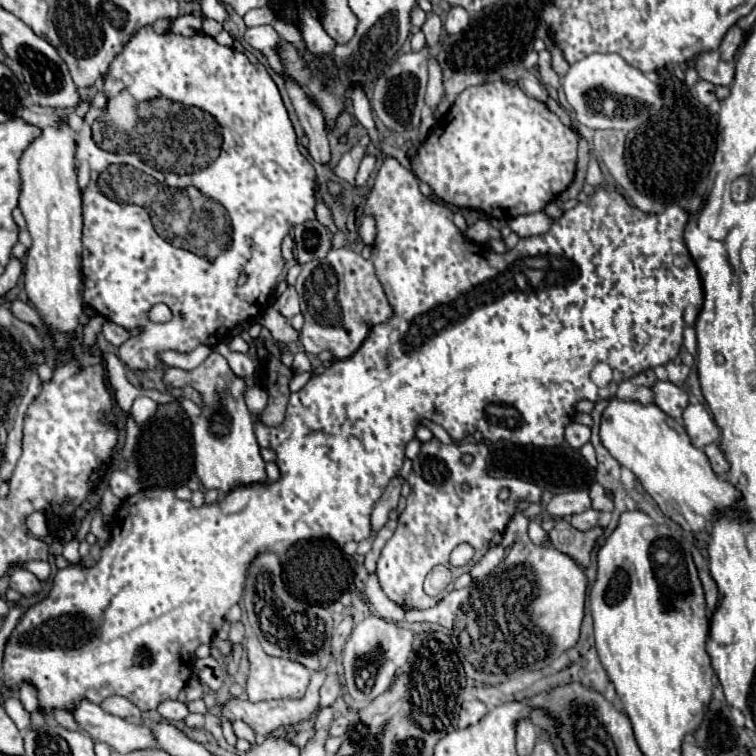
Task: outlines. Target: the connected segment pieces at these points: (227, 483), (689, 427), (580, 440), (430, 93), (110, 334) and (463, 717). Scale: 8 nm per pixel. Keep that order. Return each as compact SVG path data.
M211 352L209 358L191 372L171 368L165 374L165 380L167 384L191 384L201 394L201 416L193 424L191 434L195 442L195 472L205 490L217 488L225 494L237 484L265 482L265 462L259 454L259 444L253 434L251 412L245 406L247 384L243 378L233 374L227 360L221 354Z
M689 404L683 412L685 430L697 448L705 448L719 440L719 428L703 404Z
M571 422L569 428L565 428L565 442L571 444L573 448L581 448L583 444L587 444L591 438L591 428Z
M431 58L431 60L429 60L429 84L427 84L427 92L425 92L425 104L427 104L429 108L435 108L441 98L443 98L441 70L437 68L437 62Z
M105 322L101 332L103 332L103 336L107 338L107 342L111 342L113 346L121 346L129 336L135 334L135 332L127 332L125 328L121 328L121 326L113 324L113 322Z
M479 700L463 702L461 714L459 714L459 728L467 728L471 724L477 724L487 714L487 706Z

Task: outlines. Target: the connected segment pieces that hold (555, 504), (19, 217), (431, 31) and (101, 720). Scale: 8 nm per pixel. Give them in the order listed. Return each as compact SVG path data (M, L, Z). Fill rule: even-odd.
M587 490L557 494L547 504L547 512L553 518L565 518L565 516L571 516L571 514L577 514L577 512L585 512L589 508L591 508L591 498L589 498Z
M15 208L13 210L13 220L15 220L15 224L19 226L19 230L21 230L21 240L25 242L25 246L29 248L31 246L31 238L27 236L27 226L25 226L25 218L23 218L23 214L21 214L21 210L19 208Z
M433 10L427 12L427 20L421 26L421 30L423 30L425 38L427 38L427 44L435 46L437 40L439 40L439 34L441 34L441 20L439 20L439 16Z
M83 700L73 710L73 716L79 722L79 726L93 740L105 742L121 754L135 752L135 750L157 748L157 740L155 740L149 726L135 724L135 722L125 720L125 718L107 714L107 712L101 710L101 706L95 706L89 700Z

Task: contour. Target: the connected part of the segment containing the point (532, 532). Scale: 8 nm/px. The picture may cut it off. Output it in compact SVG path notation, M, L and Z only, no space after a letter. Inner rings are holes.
M531 522L531 524L529 524L529 538L531 538L533 544L545 544L545 542L549 540L549 532L545 532L545 530L541 528L541 524Z

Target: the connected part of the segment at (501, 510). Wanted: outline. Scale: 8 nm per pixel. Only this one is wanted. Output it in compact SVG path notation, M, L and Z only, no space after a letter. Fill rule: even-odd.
M433 440L433 442L425 442L417 460L413 460L413 470L407 478L407 482L411 486L411 492L407 496L407 506L401 512L397 528L395 528L393 536L387 540L387 544L381 552L381 558L377 562L377 570L375 570L383 592L389 596L389 600L399 604L401 608L405 608L405 610L425 610L425 608L435 606L437 596L431 598L423 592L423 580L425 580L427 572L437 564L449 566L449 554L461 542L469 542L477 552L475 552L473 562L469 566L451 568L453 578L461 576L463 572L469 572L491 546L497 546L501 542L505 526L511 520L511 516L515 514L515 502L517 500L529 500L529 502L541 500L541 490L535 484L529 484L529 482L523 482L523 480L517 480L517 478L503 478L503 480L491 478L485 472L485 458L487 458L487 446L483 442L479 442L479 444L441 444L441 442ZM465 454L473 456L471 464L463 462ZM463 484L469 484L471 490L463 492L461 490ZM503 488L509 490L507 502L499 500L499 490L503 490Z

